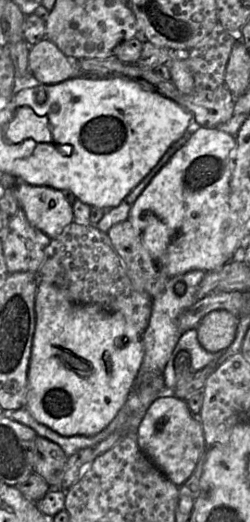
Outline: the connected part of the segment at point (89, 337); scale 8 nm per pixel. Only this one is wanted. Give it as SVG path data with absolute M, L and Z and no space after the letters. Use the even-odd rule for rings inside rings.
M39 280L25 404L37 421L62 436L101 432L135 390L143 359L142 335L130 332L121 313L76 303L56 286ZM122 338L126 341L120 346Z

